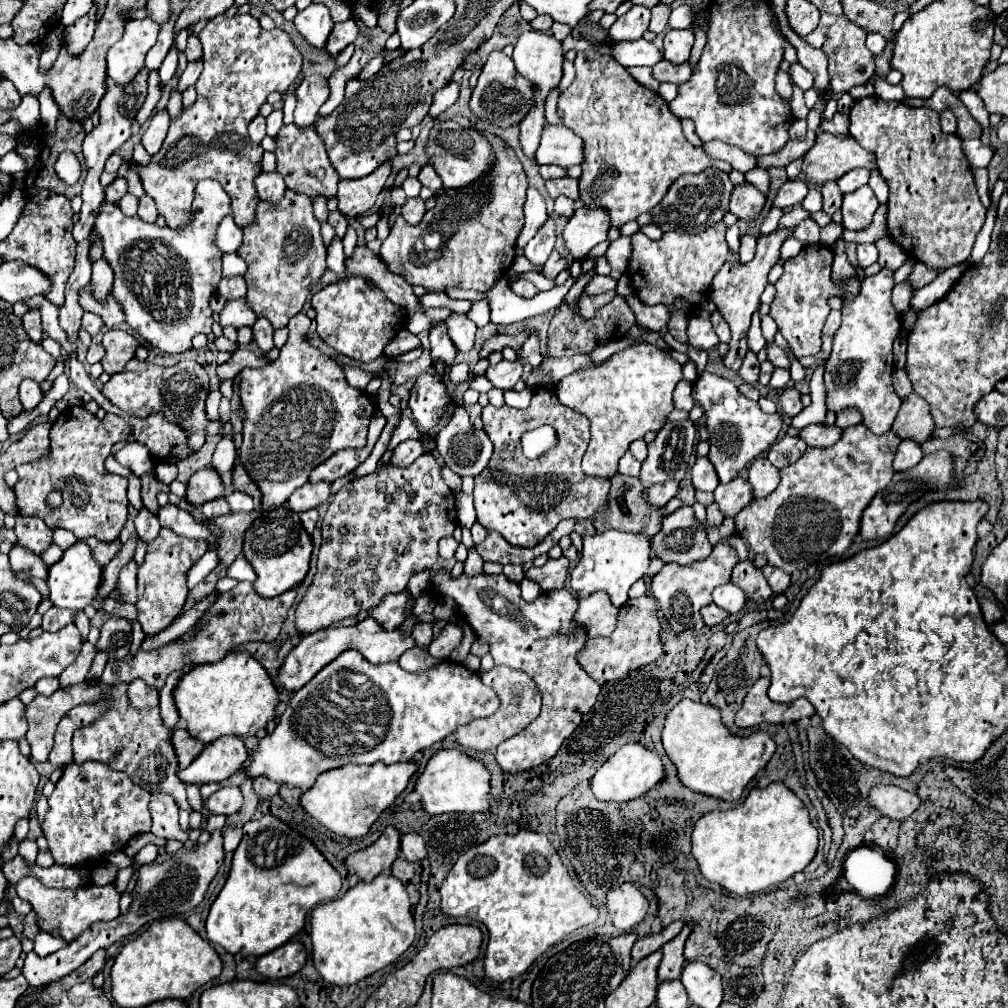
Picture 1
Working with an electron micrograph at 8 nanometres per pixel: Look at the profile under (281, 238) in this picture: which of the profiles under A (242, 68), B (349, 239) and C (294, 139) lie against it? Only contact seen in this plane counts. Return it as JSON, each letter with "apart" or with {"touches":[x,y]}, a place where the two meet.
{"A":{"touches":[253,217]},"B":"apart","C":{"touches":[300,193]}}

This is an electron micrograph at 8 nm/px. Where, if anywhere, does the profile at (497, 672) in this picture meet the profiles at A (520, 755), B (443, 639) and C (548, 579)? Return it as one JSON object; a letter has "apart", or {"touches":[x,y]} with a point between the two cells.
{"A":{"touches":[540,695]},"B":"apart","C":"apart"}

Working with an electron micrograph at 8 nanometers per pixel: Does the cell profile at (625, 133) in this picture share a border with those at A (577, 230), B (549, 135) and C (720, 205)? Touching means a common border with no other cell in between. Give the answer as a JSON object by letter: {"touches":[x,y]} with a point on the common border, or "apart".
{"A":{"touches":[604,211]},"B":{"touches":[580,139]},"C":{"touches":[712,167]}}

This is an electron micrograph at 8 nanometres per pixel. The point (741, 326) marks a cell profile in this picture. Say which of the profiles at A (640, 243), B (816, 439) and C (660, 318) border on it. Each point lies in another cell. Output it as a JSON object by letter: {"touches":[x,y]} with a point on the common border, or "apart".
{"A":{"touches":[716,274]},"B":"apart","C":"apart"}

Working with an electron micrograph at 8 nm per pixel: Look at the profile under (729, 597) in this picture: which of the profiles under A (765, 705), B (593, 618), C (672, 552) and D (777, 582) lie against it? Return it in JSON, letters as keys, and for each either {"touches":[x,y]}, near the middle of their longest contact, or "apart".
{"A":"apart","B":"apart","C":"apart","D":"apart"}

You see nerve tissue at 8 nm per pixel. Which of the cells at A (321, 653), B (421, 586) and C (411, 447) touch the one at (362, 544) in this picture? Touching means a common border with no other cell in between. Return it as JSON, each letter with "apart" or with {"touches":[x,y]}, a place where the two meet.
{"A":{"touches":[319,631]},"B":{"touches":[415,573]},"C":{"touches":[406,466]}}

